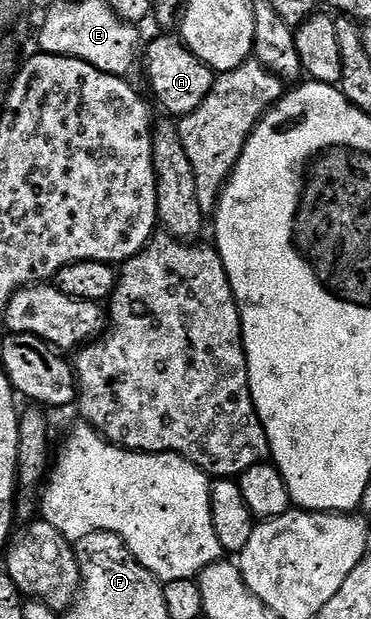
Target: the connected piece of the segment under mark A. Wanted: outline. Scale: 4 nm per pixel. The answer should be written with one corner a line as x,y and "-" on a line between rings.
158,34
162,36
158,36
155,38
154,41
151,42
150,45
147,46
145,45
144,48
144,54
146,50
146,76
148,79
150,79
150,88
152,91
154,91
154,96
156,99
159,100
160,103
162,103
162,108
166,112
171,112
172,115
171,117
174,118
181,118
184,116
187,116
188,114
192,114
192,110
196,110
199,108
200,105
204,102
204,98
208,98
208,94
212,90
212,86
214,85
215,79
216,79
216,73
214,69
209,68
207,64
204,62
200,62
200,58
196,58
196,54
192,54
192,50
188,50
186,48
186,44
183,42
181,35
178,34

